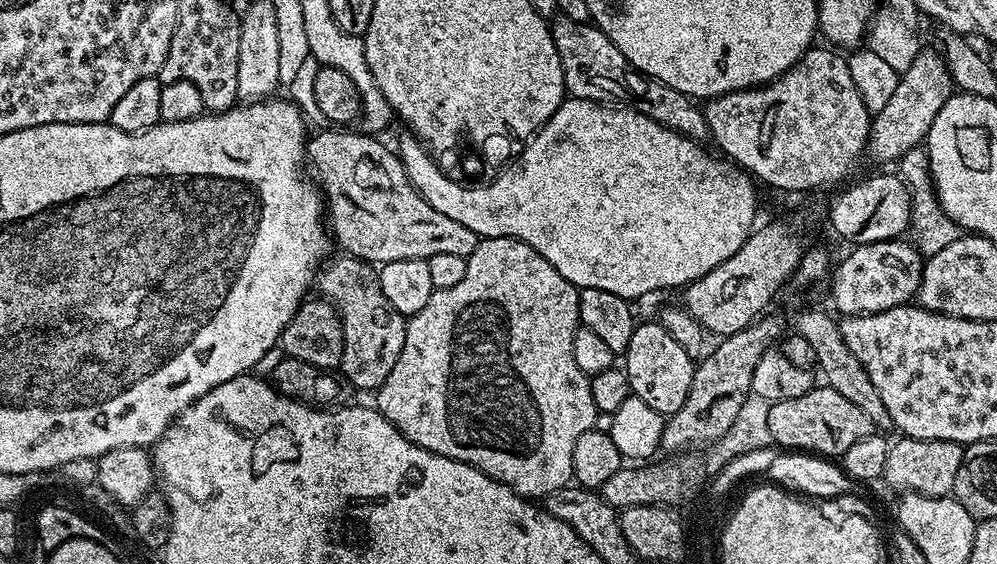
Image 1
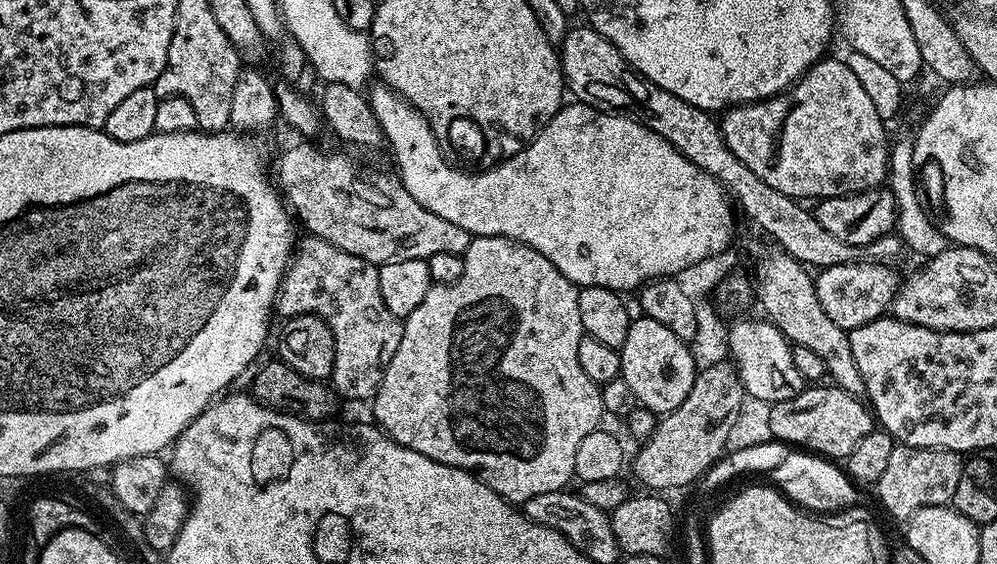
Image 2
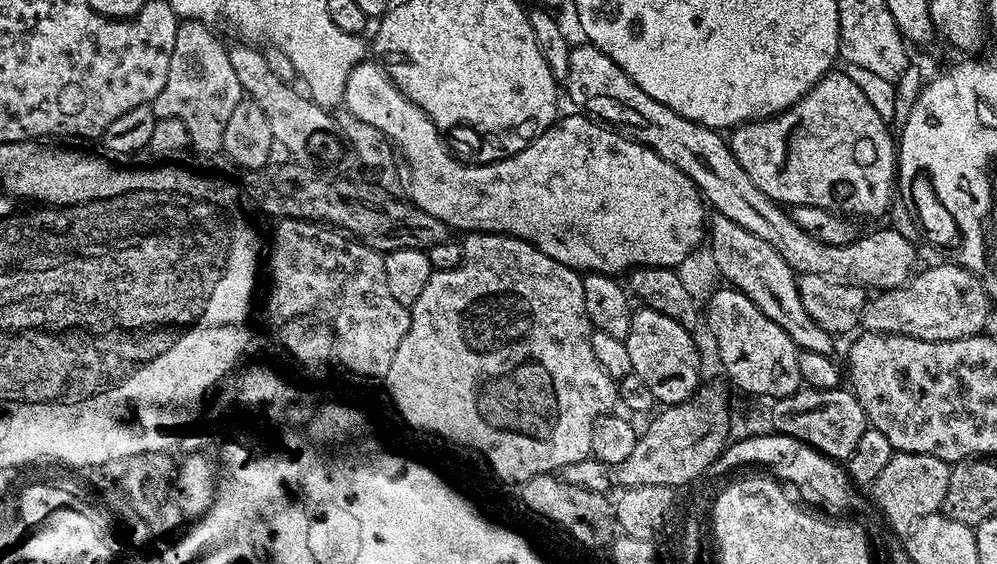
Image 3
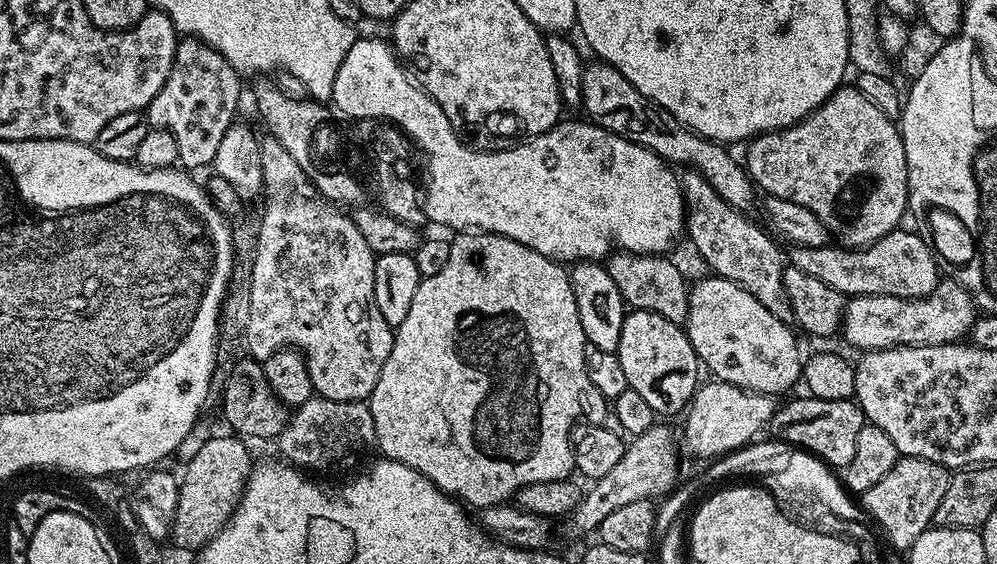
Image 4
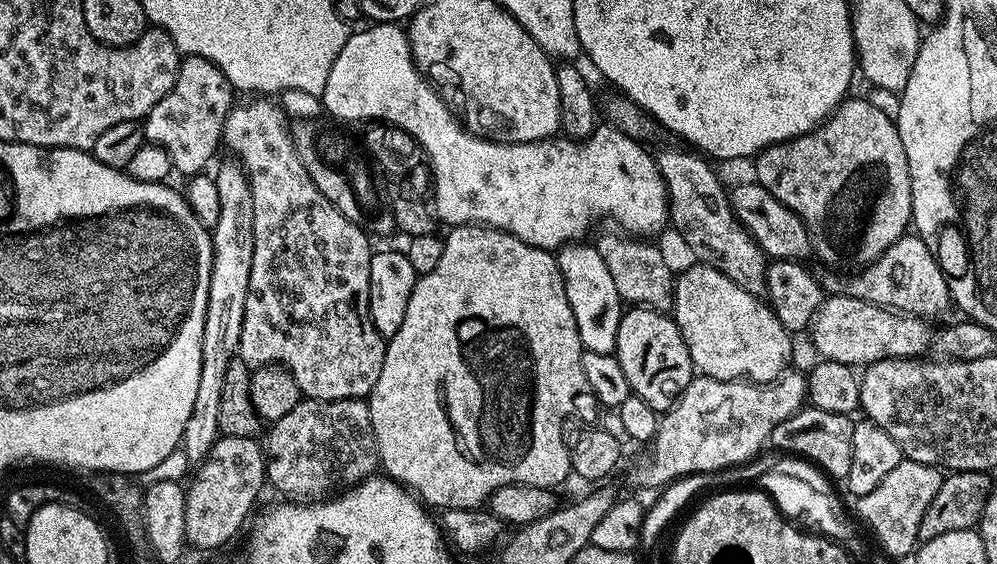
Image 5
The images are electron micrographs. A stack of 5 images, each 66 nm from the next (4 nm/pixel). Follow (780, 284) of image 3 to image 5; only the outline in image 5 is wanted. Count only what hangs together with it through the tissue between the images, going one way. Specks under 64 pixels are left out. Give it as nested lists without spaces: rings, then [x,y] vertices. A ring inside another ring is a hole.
[[[666,148],[655,153],[656,165],[663,176],[664,185],[667,186],[669,203],[669,223],[674,227],[689,244],[697,261],[716,268],[726,278],[730,278],[736,284],[743,284],[749,292],[760,294],[766,288],[766,257],[764,252],[756,245],[751,234],[747,232],[736,219],[732,212],[726,188],[720,185],[720,180],[712,167],[714,167],[703,155],[686,148],[676,150]]]

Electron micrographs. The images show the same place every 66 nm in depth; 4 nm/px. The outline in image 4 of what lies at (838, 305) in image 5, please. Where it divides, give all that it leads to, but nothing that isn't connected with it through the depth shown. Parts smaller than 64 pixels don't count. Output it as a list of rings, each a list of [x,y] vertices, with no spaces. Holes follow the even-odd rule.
[[[951,278],[941,279],[929,296],[920,300],[903,300],[897,296],[854,296],[844,305],[842,336],[861,353],[902,346],[942,346],[963,341],[972,331],[972,323],[978,318],[971,296],[960,284]]]

